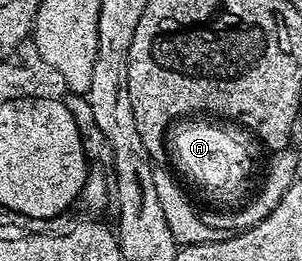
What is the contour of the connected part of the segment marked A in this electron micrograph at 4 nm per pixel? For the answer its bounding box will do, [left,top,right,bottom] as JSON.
[167,118,249,196]

